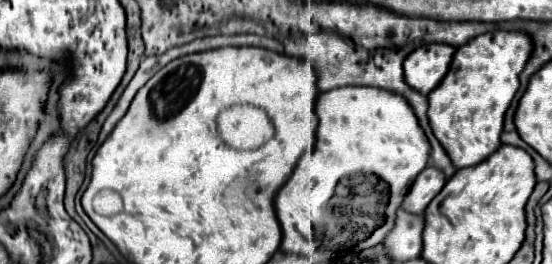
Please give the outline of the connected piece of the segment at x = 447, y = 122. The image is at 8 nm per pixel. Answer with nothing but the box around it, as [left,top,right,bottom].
[428,30,532,168]

